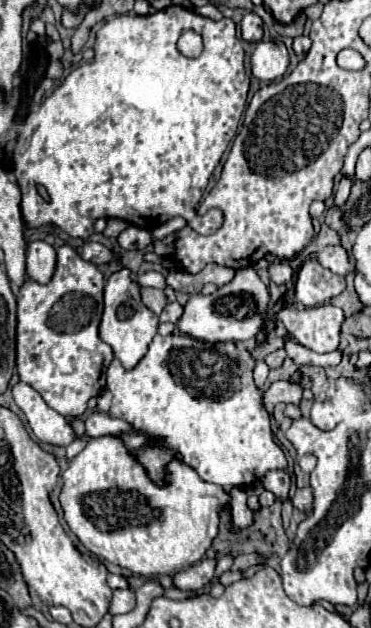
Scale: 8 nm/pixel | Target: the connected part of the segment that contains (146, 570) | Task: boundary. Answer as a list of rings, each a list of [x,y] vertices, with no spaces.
[[[104,435],[90,439],[88,445],[72,459],[70,467],[64,471],[64,489],[60,503],[64,509],[64,519],[80,543],[92,551],[96,557],[130,569],[142,577],[170,575],[174,571],[188,569],[204,557],[214,537],[218,535],[220,513],[232,503],[232,497],[214,483],[202,481],[190,465],[172,459],[164,467],[164,483],[150,481],[144,465],[132,455],[118,435]]]

